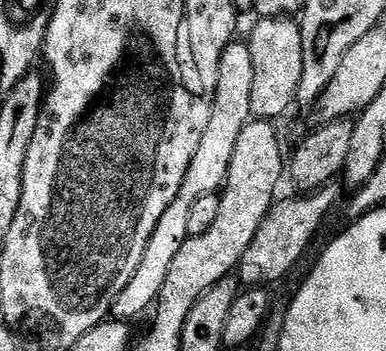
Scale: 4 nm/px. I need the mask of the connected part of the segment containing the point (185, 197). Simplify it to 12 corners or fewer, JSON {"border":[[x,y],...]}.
{"border":[[233,42],[221,62],[210,127],[163,213],[121,319],[153,307],[202,194],[221,189],[232,138],[253,114],[254,62]]}

